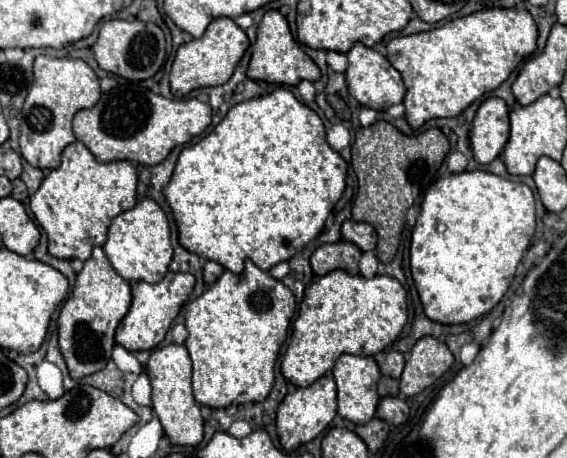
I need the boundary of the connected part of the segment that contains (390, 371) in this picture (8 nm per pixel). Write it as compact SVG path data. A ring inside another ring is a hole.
M388 351L384 363L380 365L380 371L382 371L382 375L386 375L386 377L400 379L400 375L402 375L402 371L404 371L404 355L402 355L400 351Z

